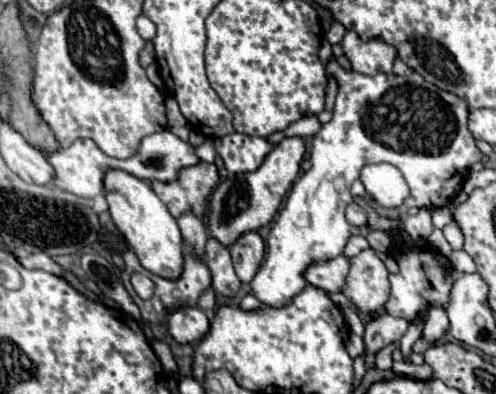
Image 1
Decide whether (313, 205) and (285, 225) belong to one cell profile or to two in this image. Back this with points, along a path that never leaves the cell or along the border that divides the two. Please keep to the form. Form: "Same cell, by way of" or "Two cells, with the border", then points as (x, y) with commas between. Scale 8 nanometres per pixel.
Same cell, by way of (315, 234), (297, 240)

